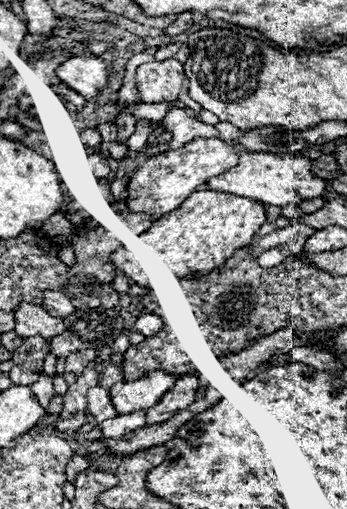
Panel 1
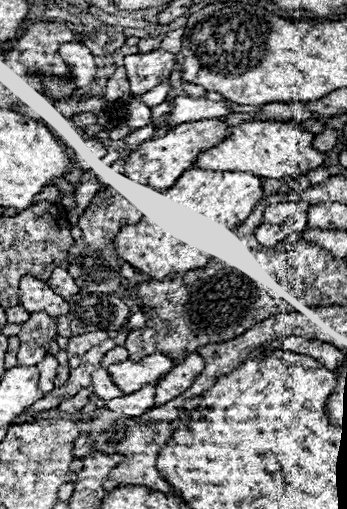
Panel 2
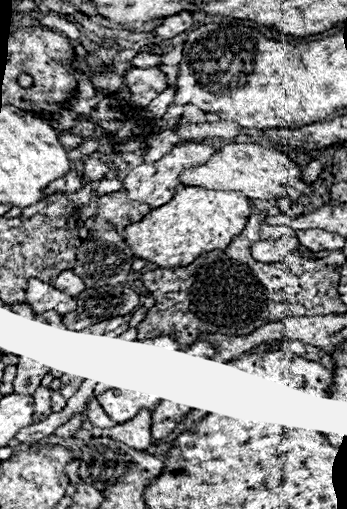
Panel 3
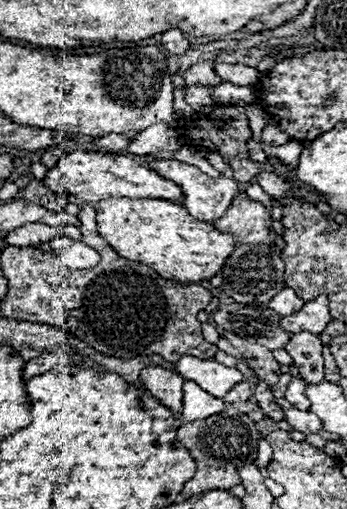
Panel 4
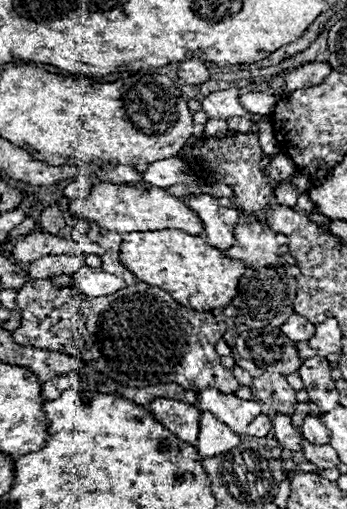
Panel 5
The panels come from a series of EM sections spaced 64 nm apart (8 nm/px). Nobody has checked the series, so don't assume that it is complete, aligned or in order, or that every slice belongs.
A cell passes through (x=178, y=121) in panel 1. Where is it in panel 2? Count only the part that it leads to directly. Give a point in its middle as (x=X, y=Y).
(x=185, y=111)

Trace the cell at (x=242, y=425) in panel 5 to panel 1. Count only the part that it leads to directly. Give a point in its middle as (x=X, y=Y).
(x=145, y=392)

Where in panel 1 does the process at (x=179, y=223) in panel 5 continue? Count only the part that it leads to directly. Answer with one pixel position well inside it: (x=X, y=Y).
(x=272, y=179)

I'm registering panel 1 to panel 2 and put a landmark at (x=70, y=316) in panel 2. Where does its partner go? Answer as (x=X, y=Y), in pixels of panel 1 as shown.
(x=62, y=335)

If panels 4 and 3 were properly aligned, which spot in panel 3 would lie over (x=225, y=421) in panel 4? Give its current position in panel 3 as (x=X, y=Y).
(x=109, y=447)

